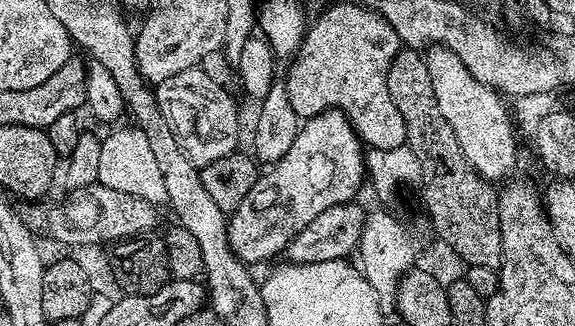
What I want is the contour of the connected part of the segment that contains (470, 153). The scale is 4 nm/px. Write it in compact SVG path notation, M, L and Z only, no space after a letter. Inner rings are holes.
M431 45L426 48L425 58L429 69L429 78L433 81L433 97L437 97L437 109L441 109L441 117L449 121L453 133L457 137L457 145L461 145L461 153L465 153L465 161L485 180L506 180L515 162L519 159L519 143L515 140L515 127L511 124L511 115L507 112L504 96L494 91L489 85L483 85L465 69L465 65L448 47Z

